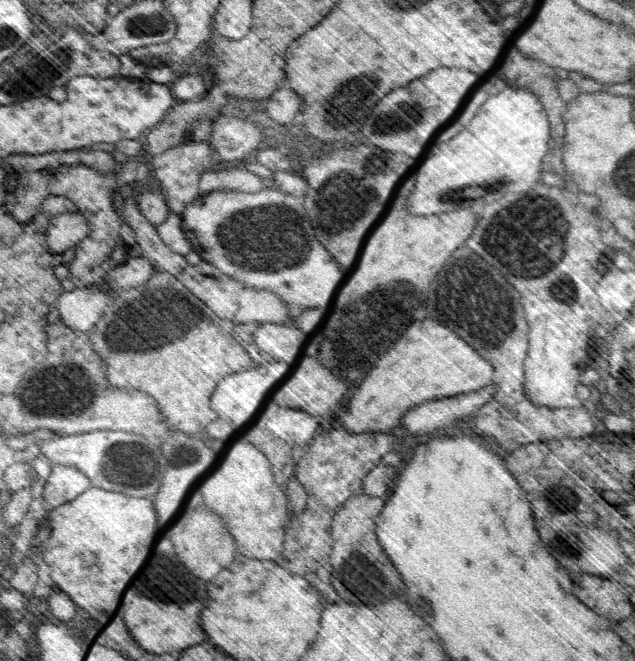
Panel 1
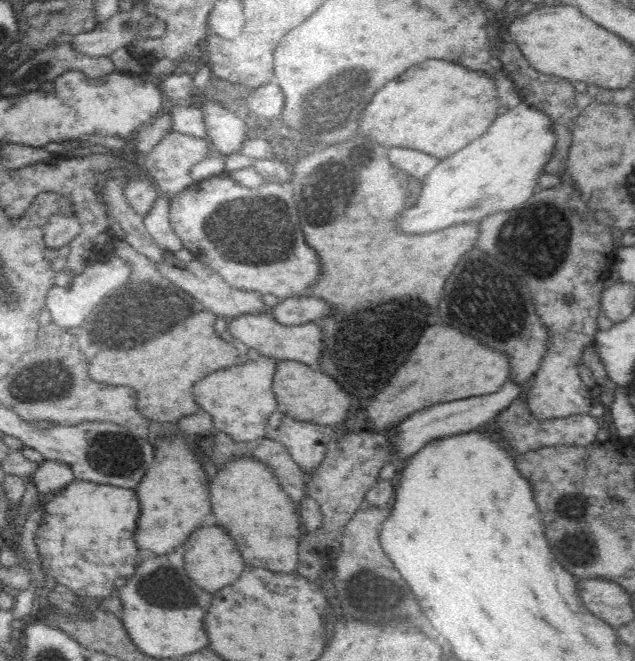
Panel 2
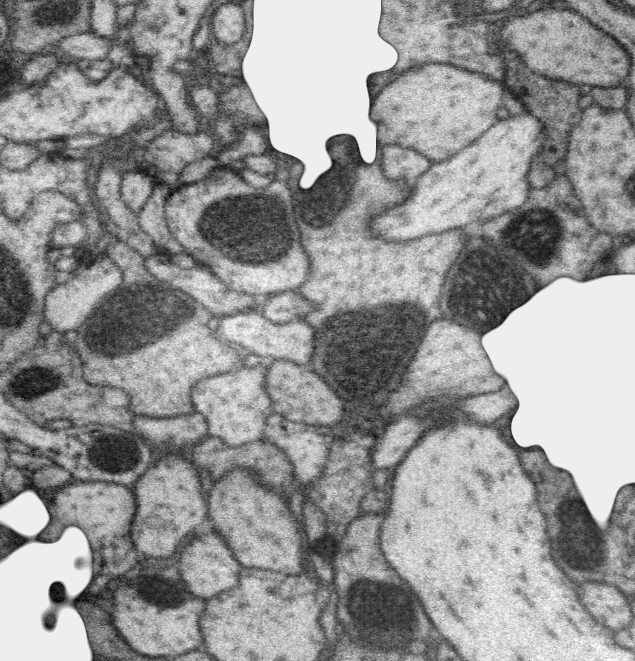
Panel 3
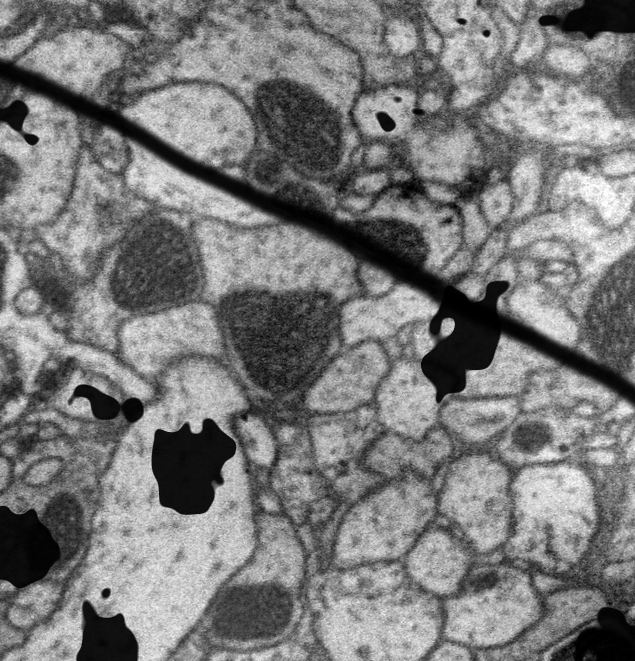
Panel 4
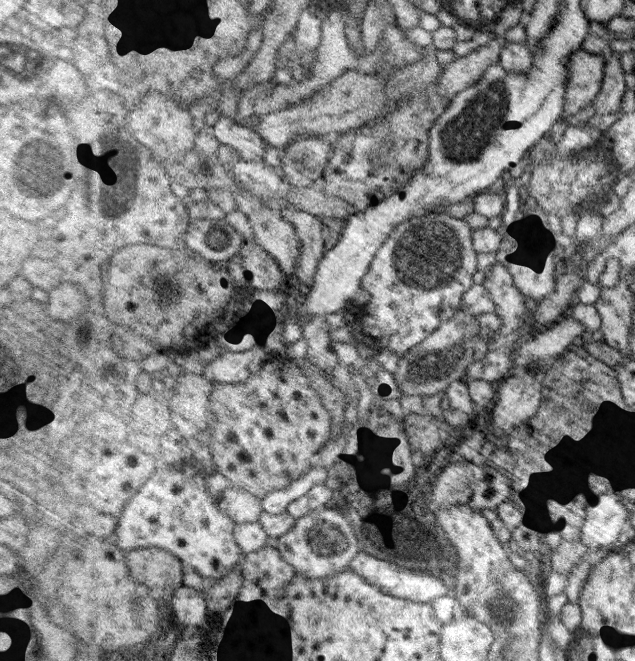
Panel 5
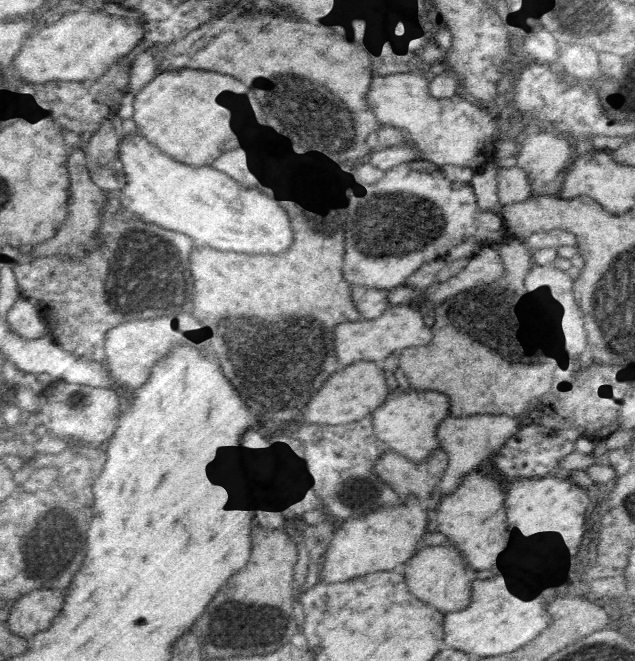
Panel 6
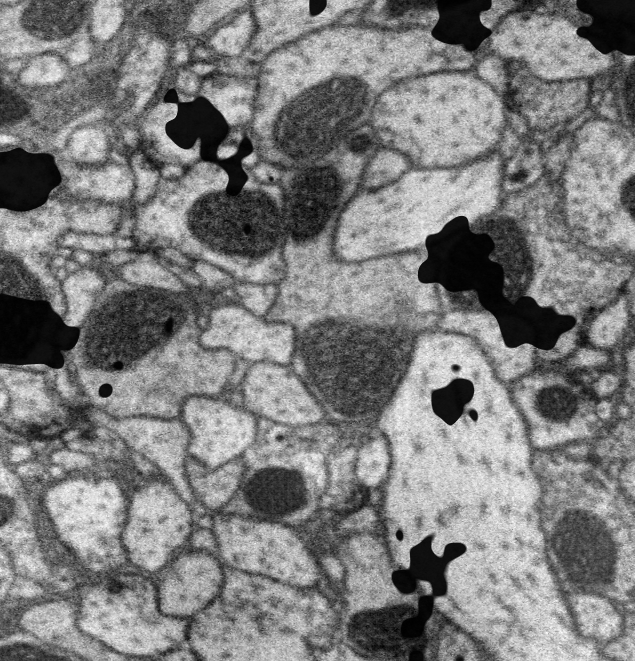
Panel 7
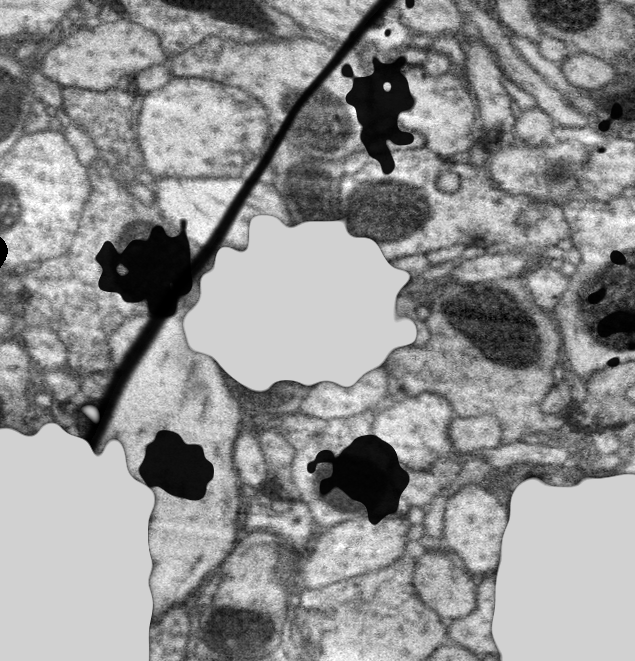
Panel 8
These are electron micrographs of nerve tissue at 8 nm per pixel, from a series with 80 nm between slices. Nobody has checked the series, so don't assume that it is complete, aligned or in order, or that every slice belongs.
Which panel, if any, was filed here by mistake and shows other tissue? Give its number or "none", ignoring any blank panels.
5

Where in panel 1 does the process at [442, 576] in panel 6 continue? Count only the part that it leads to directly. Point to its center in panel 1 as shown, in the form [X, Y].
[202, 542]

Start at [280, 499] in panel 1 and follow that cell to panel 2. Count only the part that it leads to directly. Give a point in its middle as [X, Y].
[246, 498]

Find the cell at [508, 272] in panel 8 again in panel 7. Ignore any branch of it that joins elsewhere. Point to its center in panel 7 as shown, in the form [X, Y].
[145, 271]

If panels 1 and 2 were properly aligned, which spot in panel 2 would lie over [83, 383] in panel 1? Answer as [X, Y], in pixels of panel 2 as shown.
[70, 374]

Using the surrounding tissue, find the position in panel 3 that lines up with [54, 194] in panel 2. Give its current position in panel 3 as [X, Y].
[54, 194]

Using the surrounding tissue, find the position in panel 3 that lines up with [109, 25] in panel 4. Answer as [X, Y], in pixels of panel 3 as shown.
[516, 8]

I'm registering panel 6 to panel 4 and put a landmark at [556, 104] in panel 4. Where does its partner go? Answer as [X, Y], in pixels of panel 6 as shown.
[560, 97]

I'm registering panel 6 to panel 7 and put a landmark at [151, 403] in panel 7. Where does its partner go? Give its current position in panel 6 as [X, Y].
[483, 403]

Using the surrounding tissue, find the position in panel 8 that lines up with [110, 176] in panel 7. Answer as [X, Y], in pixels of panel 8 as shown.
[512, 168]

